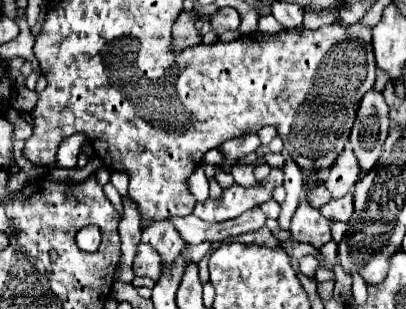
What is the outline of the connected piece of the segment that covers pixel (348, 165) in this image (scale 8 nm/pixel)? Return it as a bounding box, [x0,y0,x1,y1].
[324,151,360,199]

